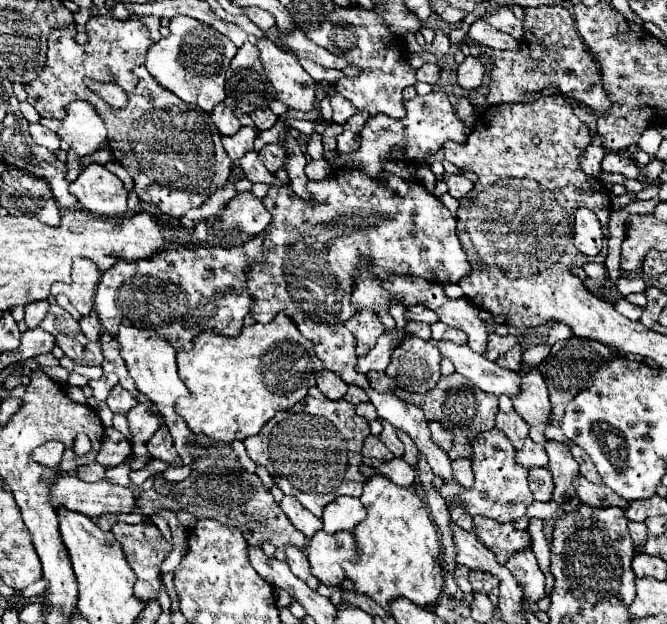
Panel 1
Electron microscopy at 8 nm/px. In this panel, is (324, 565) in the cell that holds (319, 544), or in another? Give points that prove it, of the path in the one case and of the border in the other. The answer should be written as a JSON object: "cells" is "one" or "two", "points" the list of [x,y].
{"cells":"one","points":[[325,555]]}

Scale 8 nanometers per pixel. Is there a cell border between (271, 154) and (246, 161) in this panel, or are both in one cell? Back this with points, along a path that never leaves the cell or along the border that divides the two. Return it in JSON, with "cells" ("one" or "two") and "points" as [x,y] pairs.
{"cells":"two","points":[[259,152],[261,160],[263,161],[263,164],[266,166],[266,169],[268,169],[268,171],[271,174],[274,174]]}

